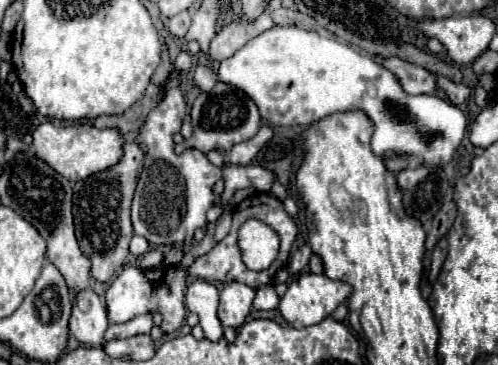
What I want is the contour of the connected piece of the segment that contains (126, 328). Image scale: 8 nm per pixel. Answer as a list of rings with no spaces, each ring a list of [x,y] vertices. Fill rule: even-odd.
[[[149,312],[135,316],[133,320],[121,324],[121,326],[109,326],[107,330],[107,340],[115,340],[115,338],[129,338],[129,336],[137,336],[137,334],[149,334],[153,326],[153,318]]]

